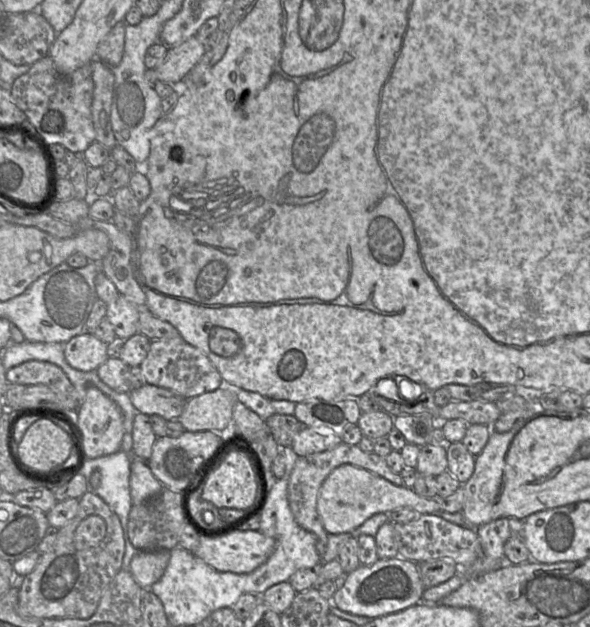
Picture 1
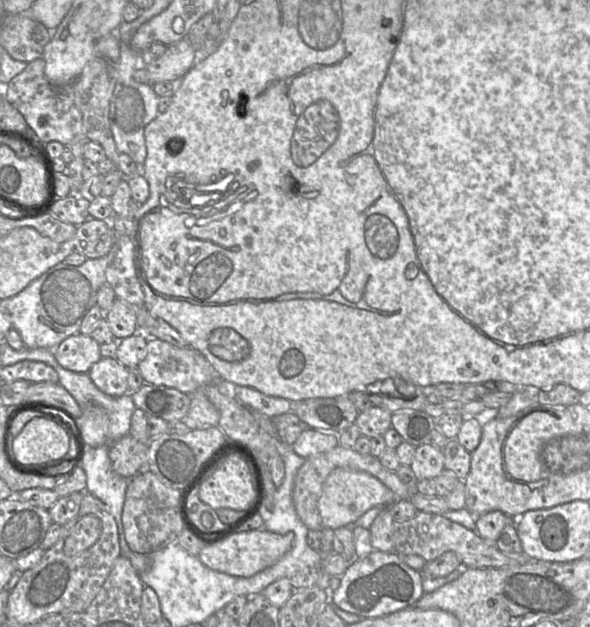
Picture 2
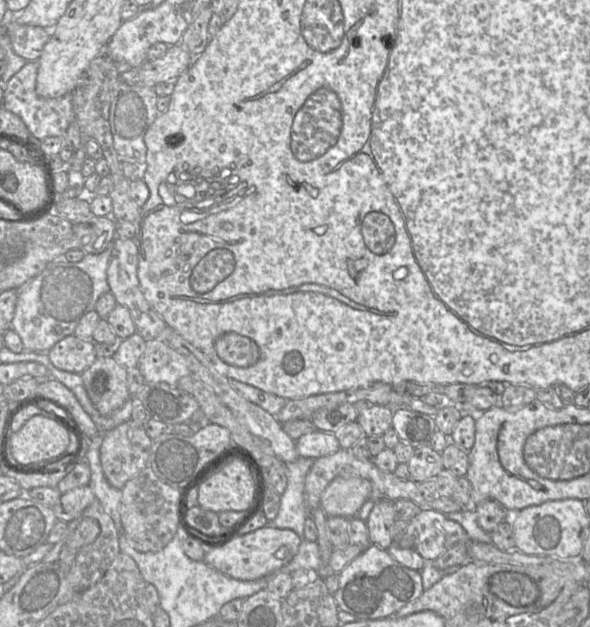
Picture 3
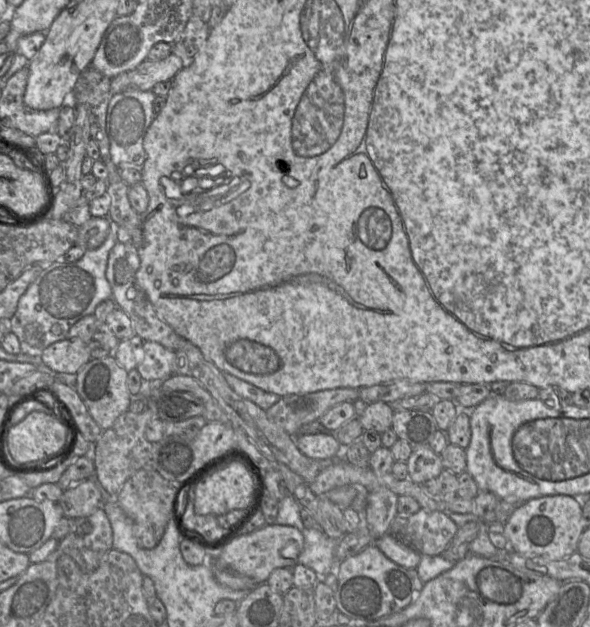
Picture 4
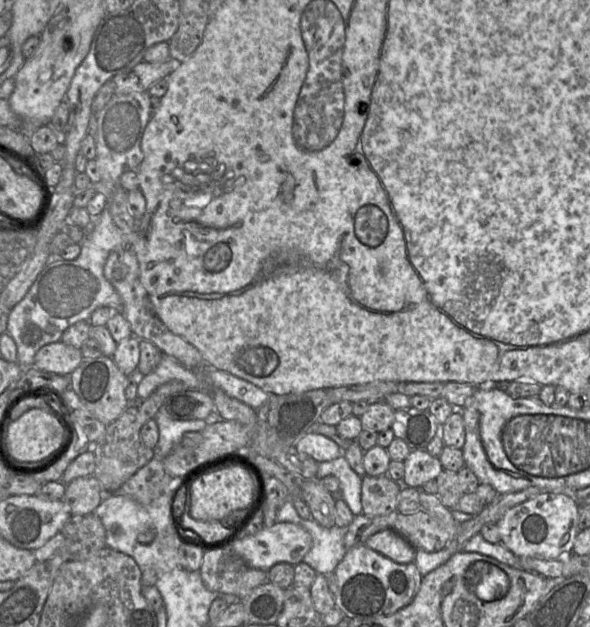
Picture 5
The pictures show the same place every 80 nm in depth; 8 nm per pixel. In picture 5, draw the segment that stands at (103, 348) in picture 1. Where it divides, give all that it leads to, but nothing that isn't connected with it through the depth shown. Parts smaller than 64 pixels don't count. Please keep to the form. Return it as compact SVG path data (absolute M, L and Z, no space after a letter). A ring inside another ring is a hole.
M60 340L41 347L35 355L33 366L49 373L71 375L83 359L80 348Z

